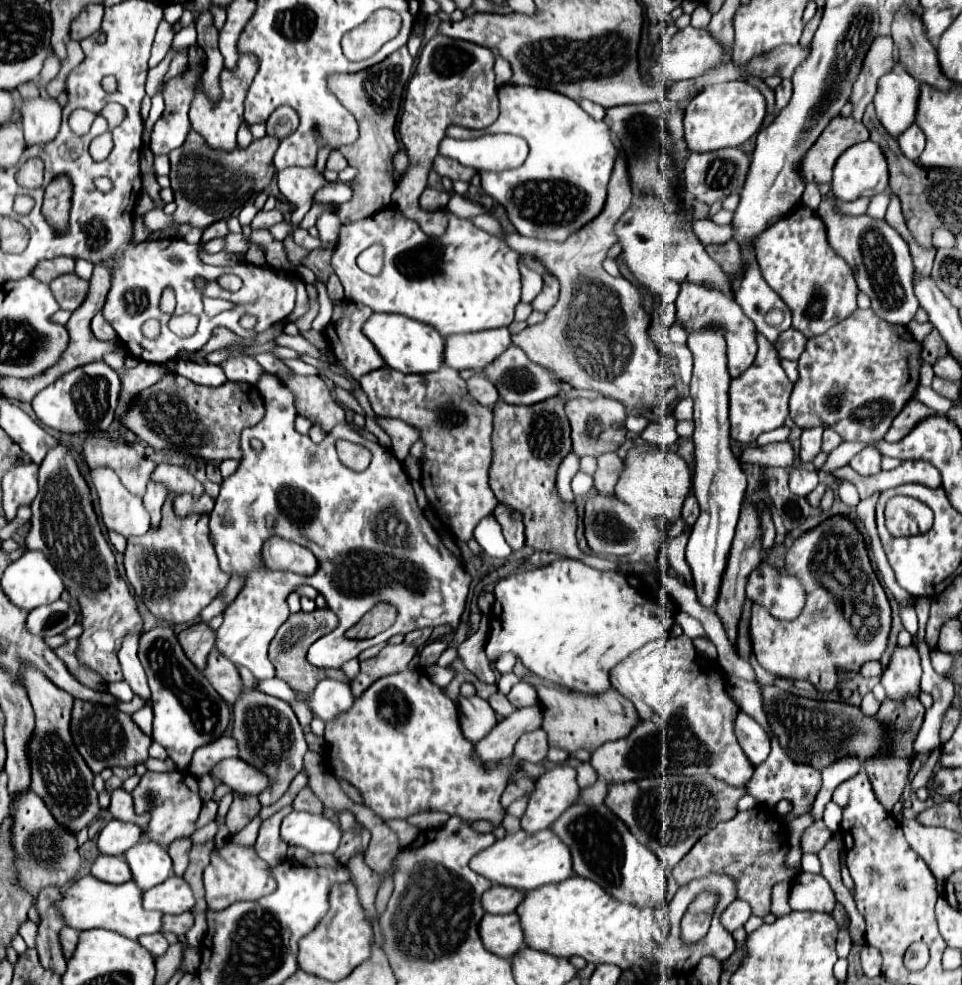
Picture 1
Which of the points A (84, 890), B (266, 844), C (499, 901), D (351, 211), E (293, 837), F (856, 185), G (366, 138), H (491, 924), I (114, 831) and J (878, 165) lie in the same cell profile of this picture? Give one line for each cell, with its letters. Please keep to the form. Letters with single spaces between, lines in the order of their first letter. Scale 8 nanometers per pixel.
A
B
C
D G
E
F J
H
I

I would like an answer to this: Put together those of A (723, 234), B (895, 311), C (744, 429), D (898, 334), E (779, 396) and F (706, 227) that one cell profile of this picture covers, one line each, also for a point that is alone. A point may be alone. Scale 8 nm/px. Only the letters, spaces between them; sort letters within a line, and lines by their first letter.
A F
B
C E
D

